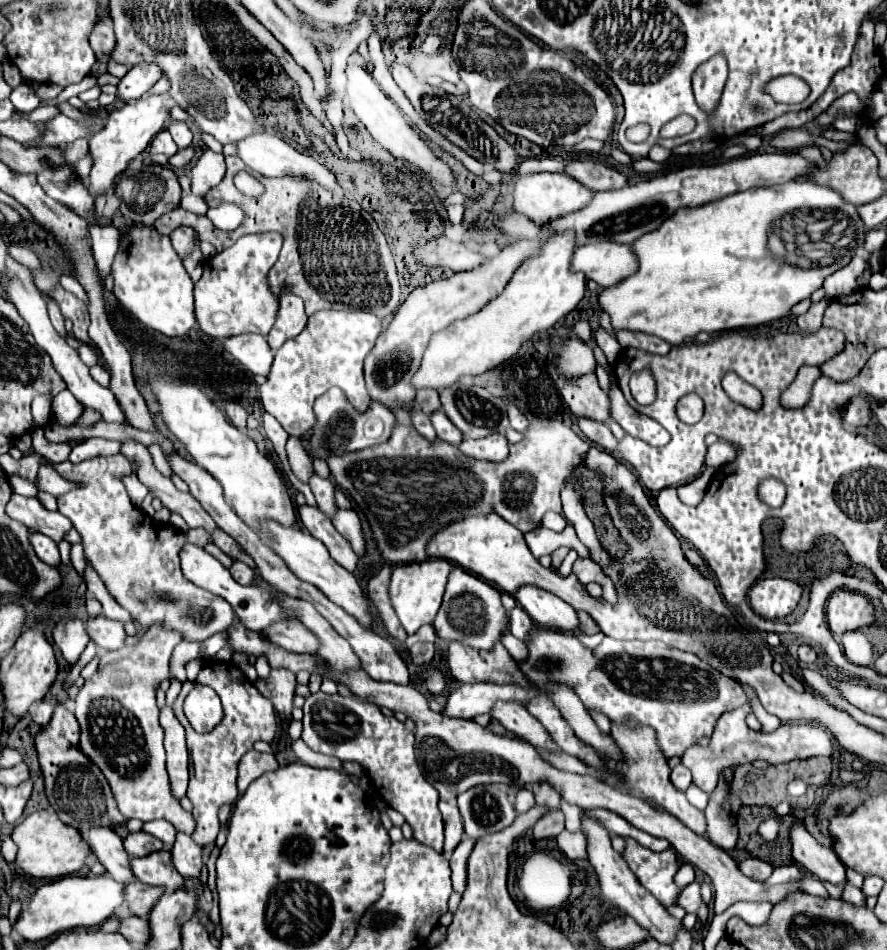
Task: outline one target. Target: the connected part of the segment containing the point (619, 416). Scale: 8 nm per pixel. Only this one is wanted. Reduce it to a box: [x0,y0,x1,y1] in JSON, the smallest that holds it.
[609,380,671,446]

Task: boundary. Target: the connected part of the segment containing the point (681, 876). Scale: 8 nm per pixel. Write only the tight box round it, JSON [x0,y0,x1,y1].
[675,864,695,888]

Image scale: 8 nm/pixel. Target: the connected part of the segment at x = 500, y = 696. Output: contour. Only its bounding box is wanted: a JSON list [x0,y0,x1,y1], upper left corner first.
[441,684,531,718]

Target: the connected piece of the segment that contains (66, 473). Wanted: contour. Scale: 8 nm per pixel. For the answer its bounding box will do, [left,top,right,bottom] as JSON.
[55,454,235,642]

